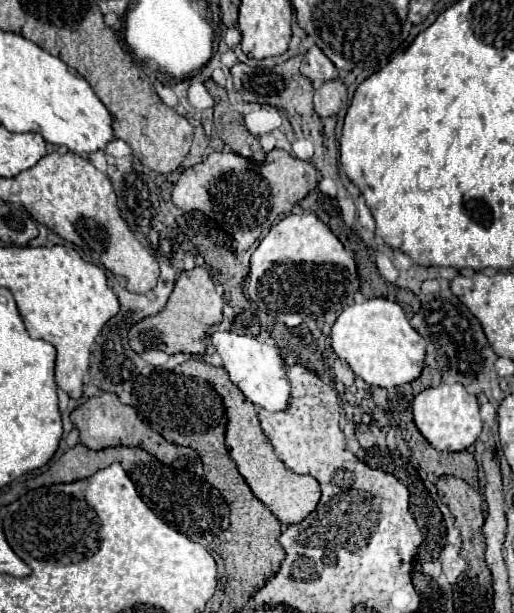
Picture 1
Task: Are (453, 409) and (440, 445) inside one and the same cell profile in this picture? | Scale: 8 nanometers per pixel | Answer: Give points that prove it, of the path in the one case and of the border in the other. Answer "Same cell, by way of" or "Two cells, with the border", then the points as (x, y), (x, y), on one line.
Same cell, by way of (436, 425)

